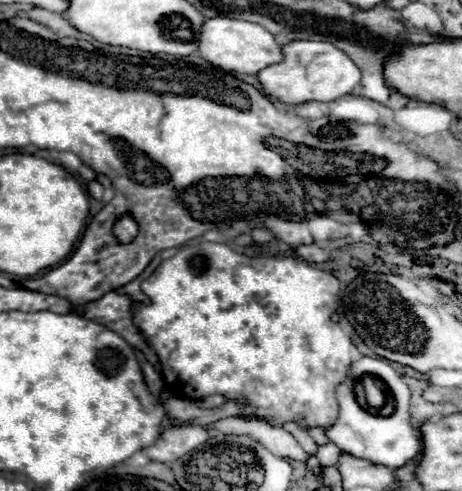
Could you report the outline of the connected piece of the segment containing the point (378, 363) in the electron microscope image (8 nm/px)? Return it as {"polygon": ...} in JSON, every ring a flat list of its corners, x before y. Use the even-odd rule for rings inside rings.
{"polygon":[[360,357,358,361,354,361,348,381,338,387,338,403,340,403,338,423,334,427,326,429,326,435,342,451,346,451,346,453,350,453,350,455,354,455,358,459,366,459,370,463,390,467,390,469,404,467,406,463,410,463,416,457,420,457,420,453,422,453,420,431,412,427,410,411,408,411,408,407,410,407,410,389,408,389,408,385,400,379,400,375,392,369,392,365,386,359],[364,375,376,375,392,391,392,395,396,399,396,409,390,415,380,415,380,413,370,411,370,409,360,405,360,401,358,401,358,397,354,393,354,385]]}

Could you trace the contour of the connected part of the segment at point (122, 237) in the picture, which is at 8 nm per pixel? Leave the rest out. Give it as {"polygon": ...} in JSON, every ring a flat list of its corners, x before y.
{"polygon":[[122,215,112,227,112,233,120,243,130,243,138,235,138,223,132,215]]}

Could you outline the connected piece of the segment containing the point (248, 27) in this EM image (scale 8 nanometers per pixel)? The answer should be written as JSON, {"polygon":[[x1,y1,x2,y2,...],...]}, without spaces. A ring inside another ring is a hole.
{"polygon":[[214,17,204,23,202,35,200,35,200,57,204,57,208,63,236,73,236,75,256,75,264,67,276,65,282,61,282,47,276,43,274,35,268,33,262,25,240,21,240,19,228,19,228,17]]}

